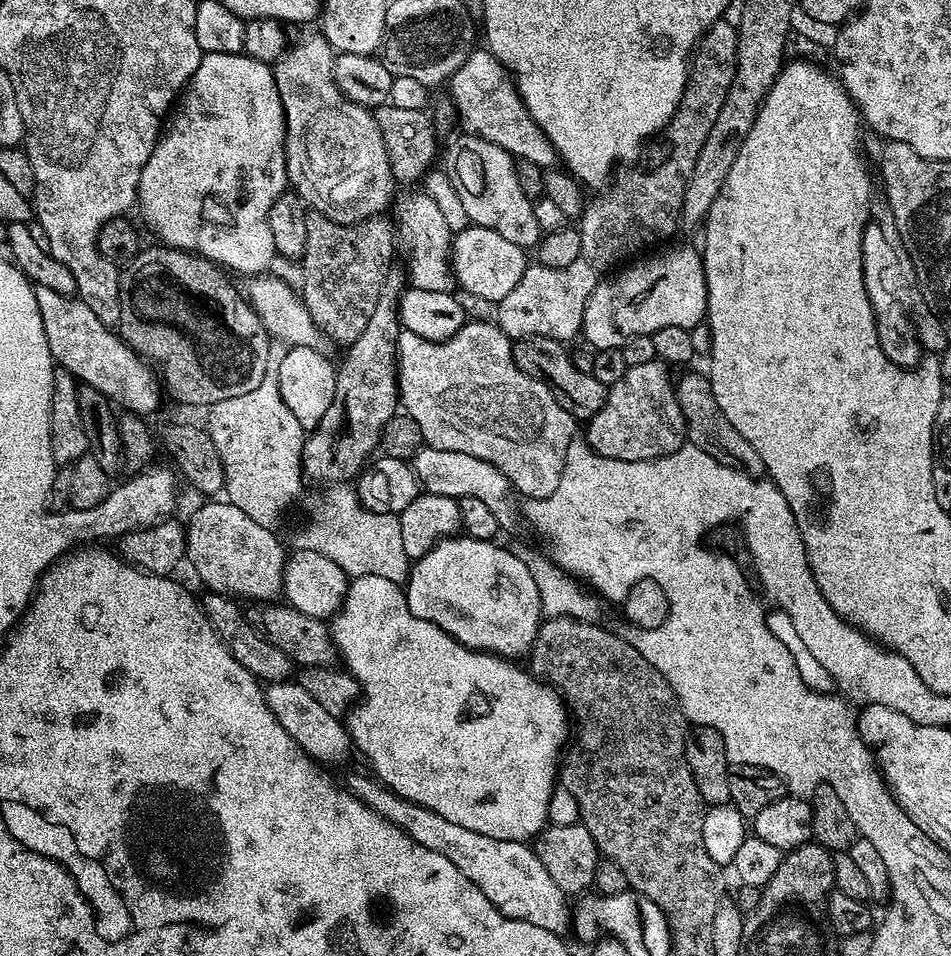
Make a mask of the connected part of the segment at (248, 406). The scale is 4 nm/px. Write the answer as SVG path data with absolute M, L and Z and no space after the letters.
M272 340L268 345L265 373L262 374L257 389L209 405L206 422L204 422L204 429L211 436L222 462L225 474L225 499L245 512L250 519L271 528L276 526L280 512L299 496L302 482L304 483L303 457L306 429L291 413L286 402L283 402L281 387L278 386L279 367L282 366L282 359L288 350L289 345L280 340Z

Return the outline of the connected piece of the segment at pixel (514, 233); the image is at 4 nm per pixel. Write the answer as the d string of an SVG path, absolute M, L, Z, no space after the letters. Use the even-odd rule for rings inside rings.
M460 134L460 137L448 148L448 157L442 161L458 198L462 198L469 221L475 227L489 228L502 238L509 239L519 248L535 249L541 238L538 218L534 218L533 201L522 194L522 185L518 182L516 160L502 146L486 142L480 136Z

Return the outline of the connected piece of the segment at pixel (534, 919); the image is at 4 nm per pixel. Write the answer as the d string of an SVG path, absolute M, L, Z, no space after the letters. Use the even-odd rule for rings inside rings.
M368 774L350 777L346 787L353 796L370 806L370 810L414 838L414 842L426 846L426 850L434 850L450 858L450 862L454 862L454 866L458 866L458 870L462 870L462 874L466 874L466 878L470 878L470 882L474 882L474 886L478 886L478 890L482 890L482 894L486 894L486 898L490 898L490 902L505 916L514 916L522 922L531 922L534 926L542 926L542 930L557 934L569 931L569 897L555 884L554 878L546 874L546 866L542 866L535 851L527 843L486 838L486 834L466 830L466 826L458 826L454 822L446 822L442 814L425 808L423 804L403 800L392 789L385 788L379 780Z

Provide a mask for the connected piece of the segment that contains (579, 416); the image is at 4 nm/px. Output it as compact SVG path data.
M545 336L522 338L513 343L512 357L518 370L530 378L541 380L550 394L554 394L554 402L575 416L577 421L587 422L598 414L598 410L602 410L604 400L608 397L608 388L598 382L598 378L594 378L591 372L583 372L575 367L569 349L561 341Z

